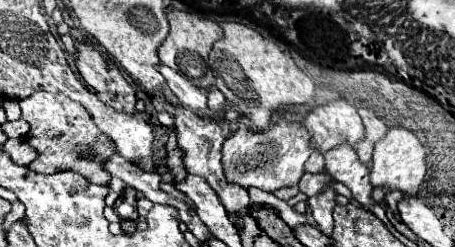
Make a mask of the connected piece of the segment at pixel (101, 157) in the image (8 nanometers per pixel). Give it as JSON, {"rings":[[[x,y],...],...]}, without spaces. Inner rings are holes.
{"rings":[[[34,93],[20,101],[22,119],[30,123],[30,131],[26,135],[26,141],[38,149],[38,157],[28,165],[32,171],[38,173],[56,173],[56,171],[76,171],[88,181],[94,181],[96,185],[108,185],[112,175],[106,173],[106,159],[116,153],[114,143],[106,141],[102,133],[98,133],[98,125],[94,125],[90,113],[82,109],[76,101],[70,101],[62,95],[50,95],[50,93]],[[82,151],[96,151],[96,155],[82,157]]]}

